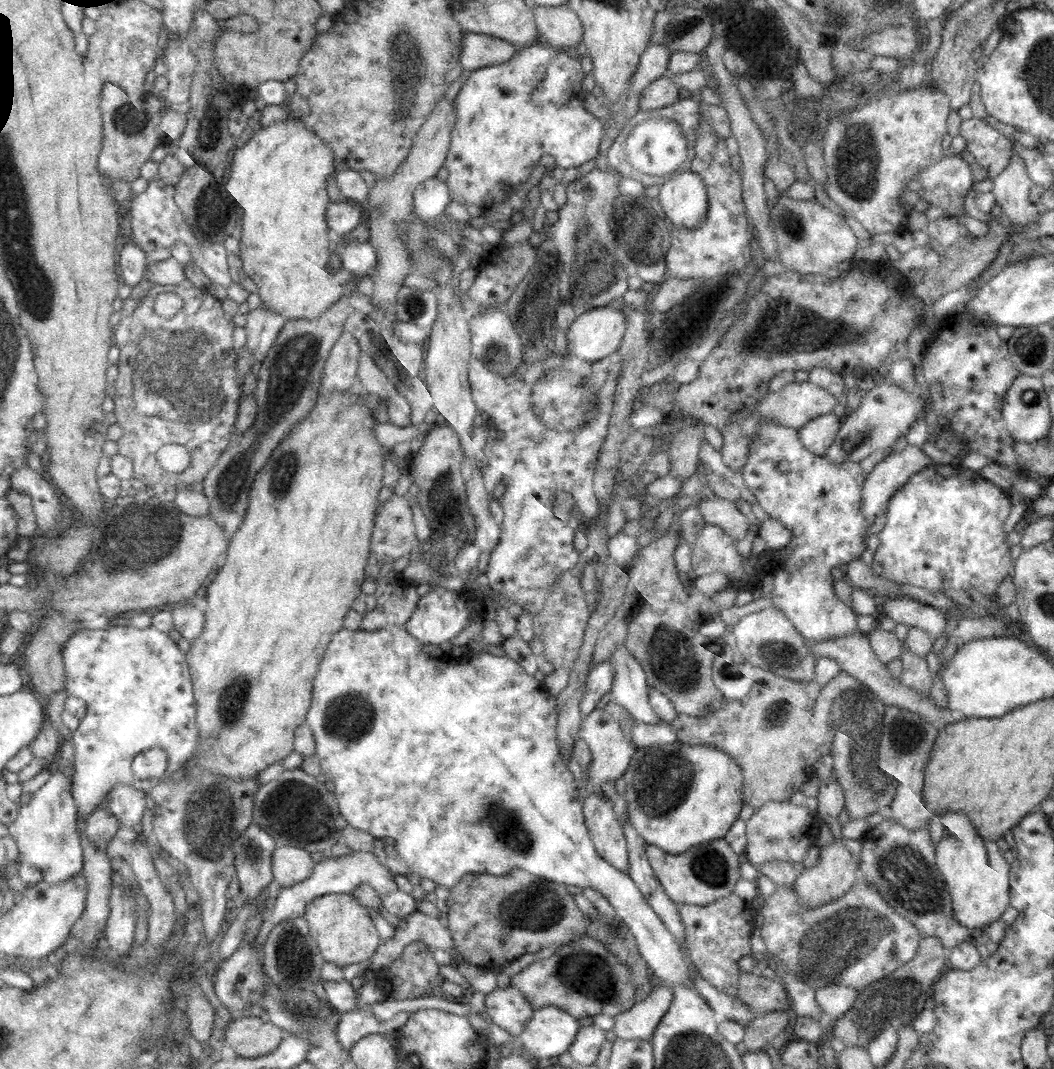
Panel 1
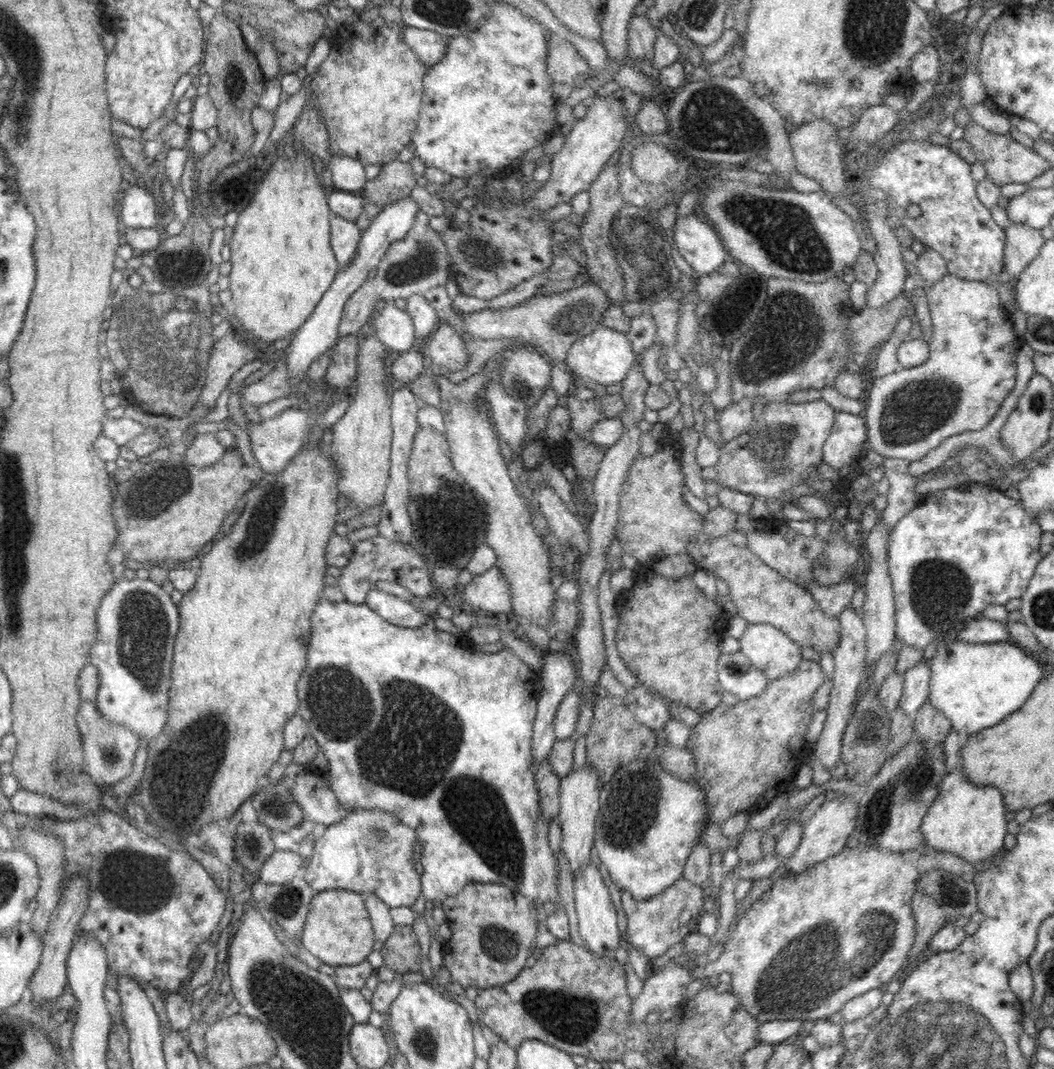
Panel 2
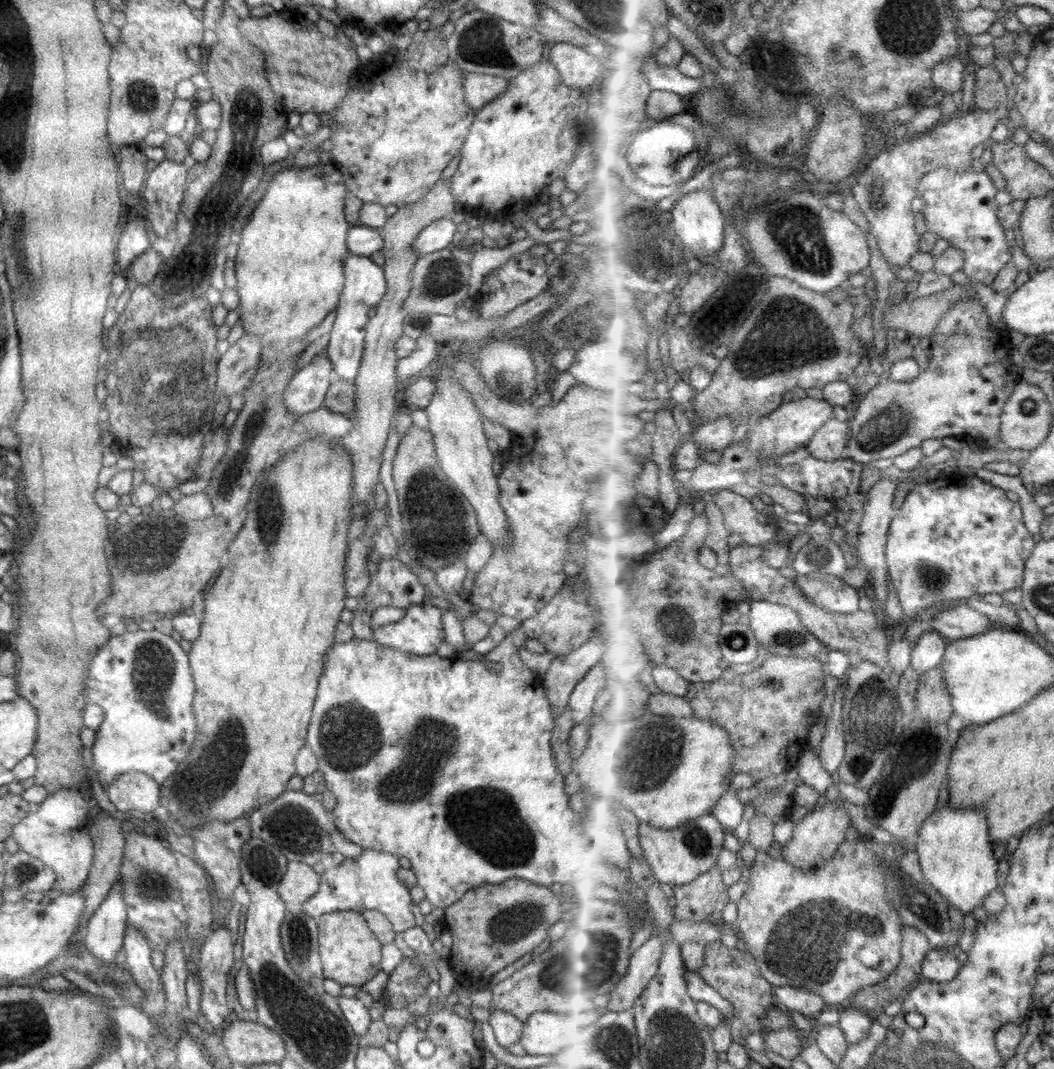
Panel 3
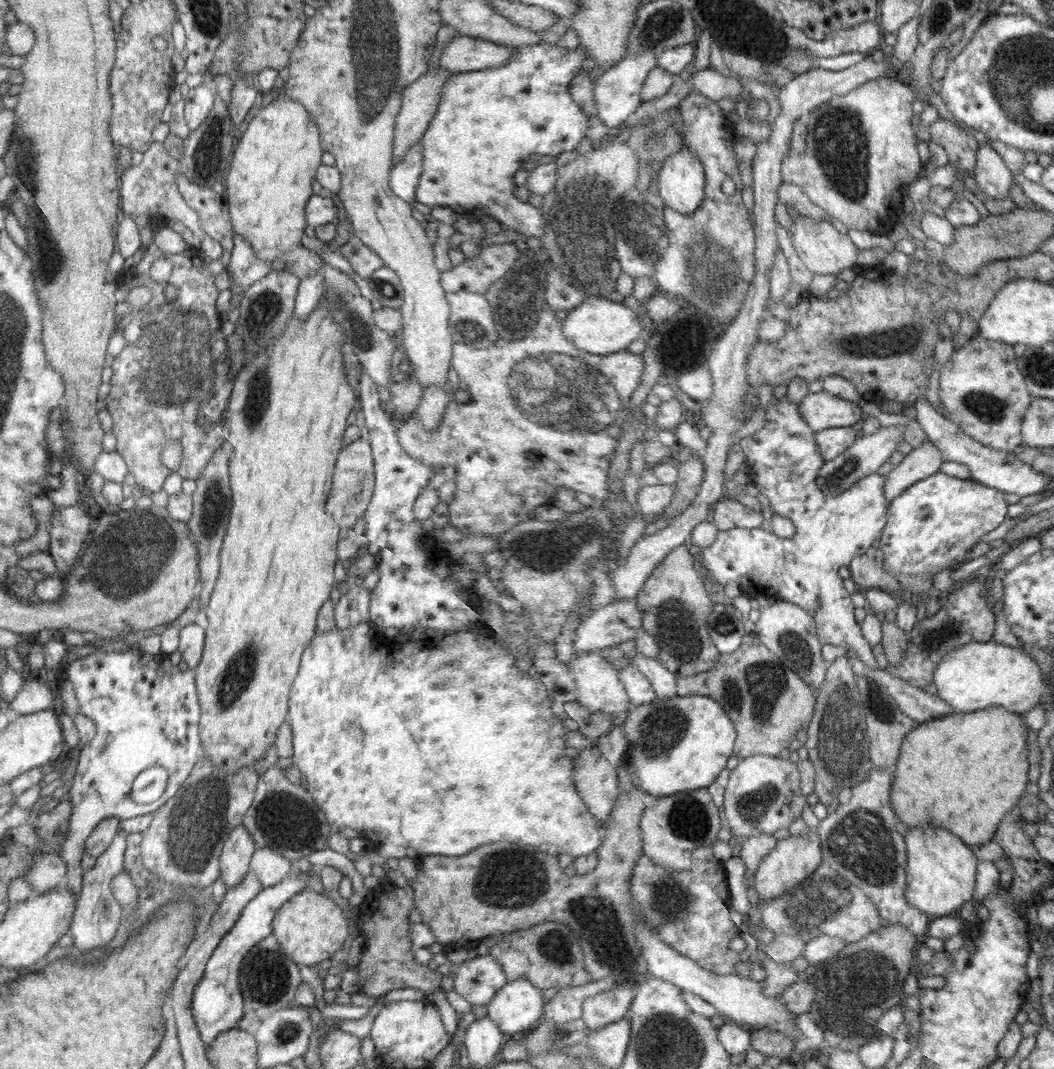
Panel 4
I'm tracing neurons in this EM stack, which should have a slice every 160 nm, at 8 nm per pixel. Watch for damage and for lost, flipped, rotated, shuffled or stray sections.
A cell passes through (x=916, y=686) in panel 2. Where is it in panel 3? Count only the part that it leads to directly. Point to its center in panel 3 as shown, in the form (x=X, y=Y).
(x=928, y=652)

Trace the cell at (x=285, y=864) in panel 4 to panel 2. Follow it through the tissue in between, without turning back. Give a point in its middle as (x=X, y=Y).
(x=280, y=867)

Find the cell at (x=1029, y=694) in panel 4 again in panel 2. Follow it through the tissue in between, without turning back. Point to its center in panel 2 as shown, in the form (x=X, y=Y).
(x=978, y=686)

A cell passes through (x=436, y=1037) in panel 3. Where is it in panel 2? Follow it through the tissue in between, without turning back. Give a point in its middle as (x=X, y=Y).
(x=436, y=1038)

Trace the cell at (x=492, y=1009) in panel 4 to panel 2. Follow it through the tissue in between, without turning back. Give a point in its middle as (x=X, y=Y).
(x=537, y=1062)

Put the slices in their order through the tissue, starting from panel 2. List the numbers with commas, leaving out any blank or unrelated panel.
2, 3, 1, 4

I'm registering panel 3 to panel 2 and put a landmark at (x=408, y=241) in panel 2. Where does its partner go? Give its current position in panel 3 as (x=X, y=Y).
(x=425, y=268)

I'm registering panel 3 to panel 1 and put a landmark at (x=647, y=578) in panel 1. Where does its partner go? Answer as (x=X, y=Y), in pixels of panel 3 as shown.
(x=666, y=569)

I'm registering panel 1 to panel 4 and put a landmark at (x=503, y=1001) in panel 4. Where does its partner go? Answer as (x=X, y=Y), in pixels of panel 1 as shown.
(x=531, y=1021)

